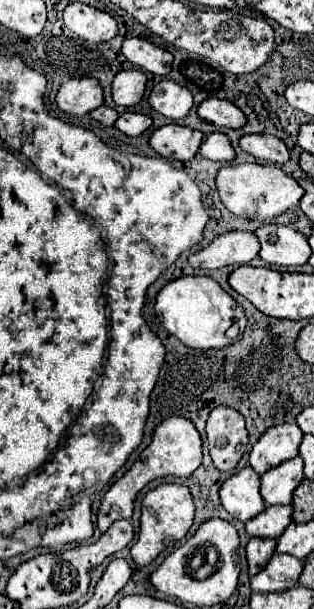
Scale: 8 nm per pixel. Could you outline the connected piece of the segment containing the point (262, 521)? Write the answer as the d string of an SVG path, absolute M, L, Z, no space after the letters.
M267 506L261 514L245 522L245 530L249 536L279 538L291 522L291 512L291 506Z

